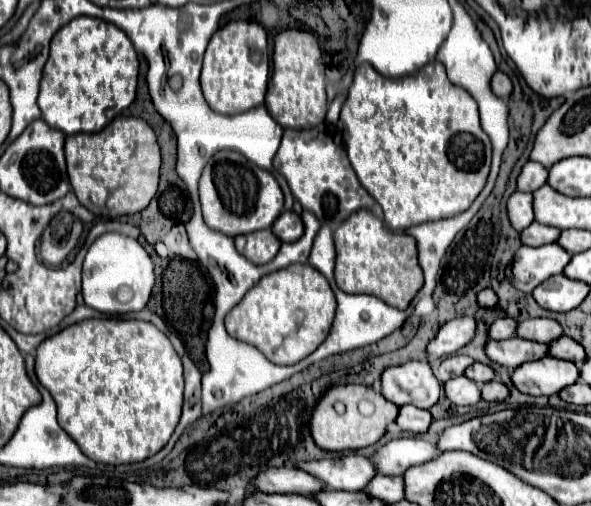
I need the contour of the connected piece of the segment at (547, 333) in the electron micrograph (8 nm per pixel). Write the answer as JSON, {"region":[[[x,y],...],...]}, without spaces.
{"region":[[[532,318],[518,322],[518,336],[534,342],[552,342],[560,338],[564,332],[560,330],[560,324],[550,318]]]}

